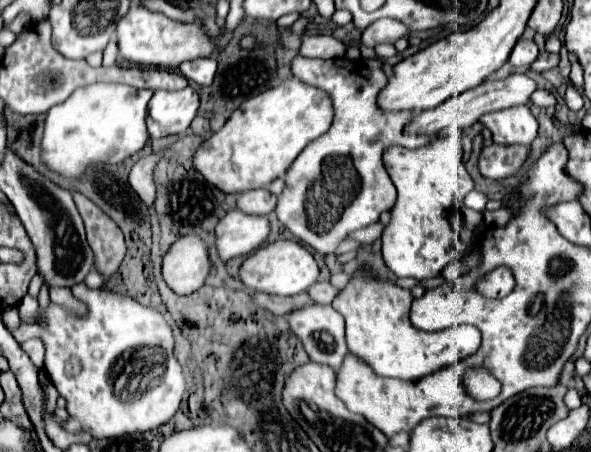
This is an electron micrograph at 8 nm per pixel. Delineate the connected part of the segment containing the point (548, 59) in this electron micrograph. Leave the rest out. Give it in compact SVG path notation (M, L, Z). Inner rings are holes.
M543 52L543 54L539 54L539 58L533 62L531 70L535 70L535 72L545 72L545 70L551 70L551 68L559 66L559 62L561 62L561 56L559 56L559 54Z

